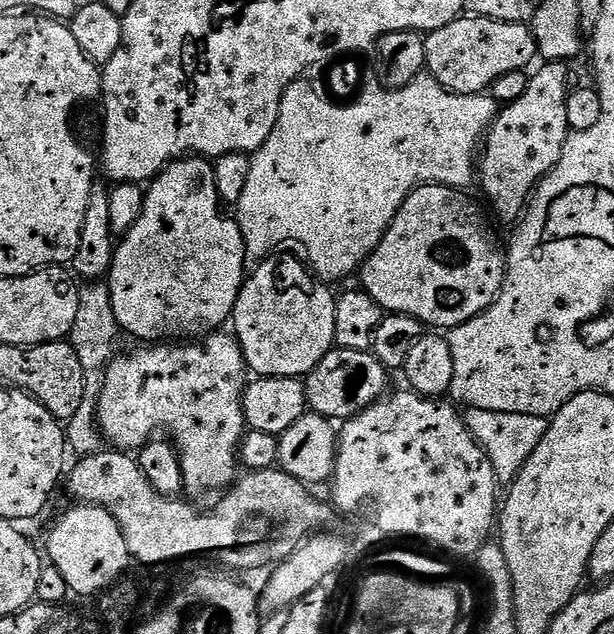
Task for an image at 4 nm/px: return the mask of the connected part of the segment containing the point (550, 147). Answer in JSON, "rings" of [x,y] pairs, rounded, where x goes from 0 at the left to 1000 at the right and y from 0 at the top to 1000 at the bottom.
{"rings":[[[886,98],[881,103],[873,115],[868,112],[862,118],[857,148],[850,148],[850,155],[844,155],[836,164],[822,164],[813,172],[785,222],[785,244],[779,252],[779,290],[782,284],[783,300],[795,308],[803,331],[818,345],[834,347],[832,350],[845,349],[852,341],[853,330],[873,301],[873,292],[902,268],[909,249],[915,249],[915,230],[922,230],[928,207],[922,192],[922,155],[928,144],[927,103],[919,98]]]}

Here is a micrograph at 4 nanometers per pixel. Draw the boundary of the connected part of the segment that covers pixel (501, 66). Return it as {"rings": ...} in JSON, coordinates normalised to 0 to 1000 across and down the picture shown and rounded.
{"rings":[[[751,22],[733,41],[720,41],[713,47],[691,57],[694,73],[695,118],[705,120],[730,145],[744,145],[761,151],[779,151],[793,147],[818,117],[837,117],[855,112],[866,93],[875,93],[873,62],[860,38],[837,35],[811,35],[805,28]]]}

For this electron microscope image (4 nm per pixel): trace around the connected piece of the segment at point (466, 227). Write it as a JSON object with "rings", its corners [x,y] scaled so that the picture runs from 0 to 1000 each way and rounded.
{"rings":[[[691,290],[676,297],[648,331],[642,350],[625,364],[622,382],[594,410],[583,431],[591,459],[616,476],[627,494],[673,498],[692,514],[735,521],[788,492],[808,473],[821,443],[824,397],[808,380],[801,360],[782,328],[748,297]]]}

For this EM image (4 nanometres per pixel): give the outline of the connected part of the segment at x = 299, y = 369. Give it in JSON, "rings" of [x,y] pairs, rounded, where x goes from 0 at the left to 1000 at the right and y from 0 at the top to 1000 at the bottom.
{"rings":[[[456,394],[448,401],[440,401],[432,410],[415,418],[409,424],[407,434],[399,440],[397,448],[391,453],[391,462],[388,464],[388,476],[381,483],[378,491],[376,509],[384,511],[381,519],[381,528],[384,536],[391,541],[391,550],[397,560],[397,569],[404,574],[406,588],[415,590],[419,595],[425,593],[480,593],[484,596],[500,595],[502,588],[511,584],[511,577],[518,577],[518,571],[524,571],[524,565],[529,558],[541,554],[547,541],[547,528],[544,527],[544,495],[547,494],[547,475],[549,468],[541,467],[541,461],[533,446],[523,445],[505,427],[503,418],[497,415],[493,409],[489,410],[482,404],[474,404],[472,399],[463,397],[469,394]]]}

